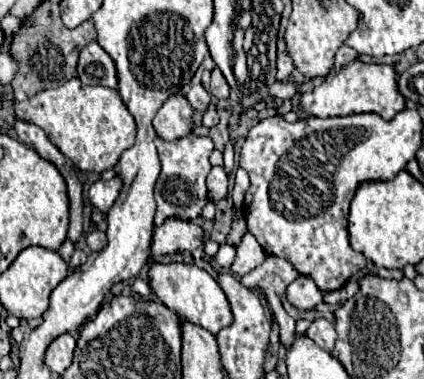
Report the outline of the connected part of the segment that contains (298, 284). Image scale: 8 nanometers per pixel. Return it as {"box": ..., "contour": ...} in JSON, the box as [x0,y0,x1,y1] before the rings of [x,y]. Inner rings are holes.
{"box":[286,275,324,309],"contour":[[[298,275],[296,281],[286,289],[286,295],[288,301],[298,309],[314,309],[316,305],[322,303],[324,297],[316,283],[306,275]]]}

